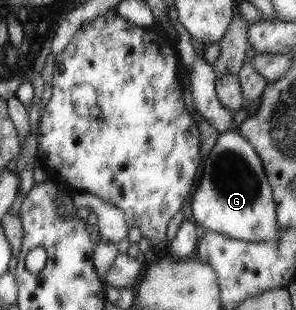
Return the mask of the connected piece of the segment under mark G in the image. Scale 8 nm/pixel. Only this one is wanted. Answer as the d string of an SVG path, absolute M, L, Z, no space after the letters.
M230 129L219 133L216 143L206 156L203 174L193 193L190 207L195 224L201 231L216 231L226 237L247 242L277 240L278 203L261 156L240 131Z

